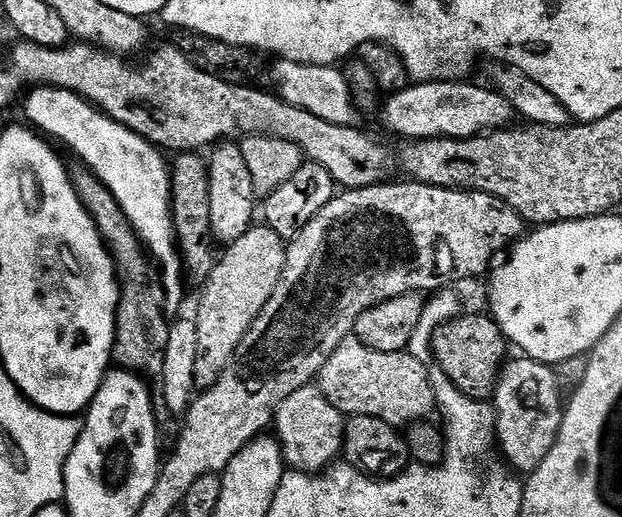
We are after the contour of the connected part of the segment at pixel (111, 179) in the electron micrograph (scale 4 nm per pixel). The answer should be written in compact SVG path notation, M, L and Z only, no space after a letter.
M34 87L24 96L24 103L25 115L30 119L28 122L38 132L62 139L73 150L72 154L83 160L97 174L99 181L111 189L127 221L131 221L136 229L146 252L159 264L166 308L170 312L179 310L185 299L187 283L183 278L181 253L177 250L177 234L173 228L169 184L171 167L164 159L166 156L162 148L153 146L131 129L109 118L105 112L98 111L92 103L86 103L78 95L59 87Z

